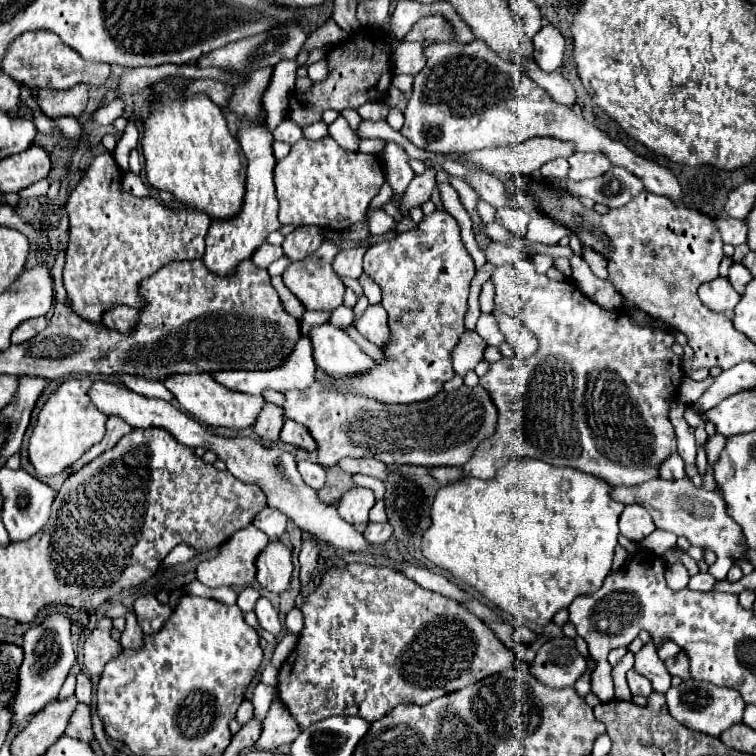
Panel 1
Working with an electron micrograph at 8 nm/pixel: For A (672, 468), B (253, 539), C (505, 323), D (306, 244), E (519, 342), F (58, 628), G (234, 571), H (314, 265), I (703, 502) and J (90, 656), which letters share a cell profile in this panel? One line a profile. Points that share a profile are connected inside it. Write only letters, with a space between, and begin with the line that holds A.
A
B G
C E
D
F
H
I
J

